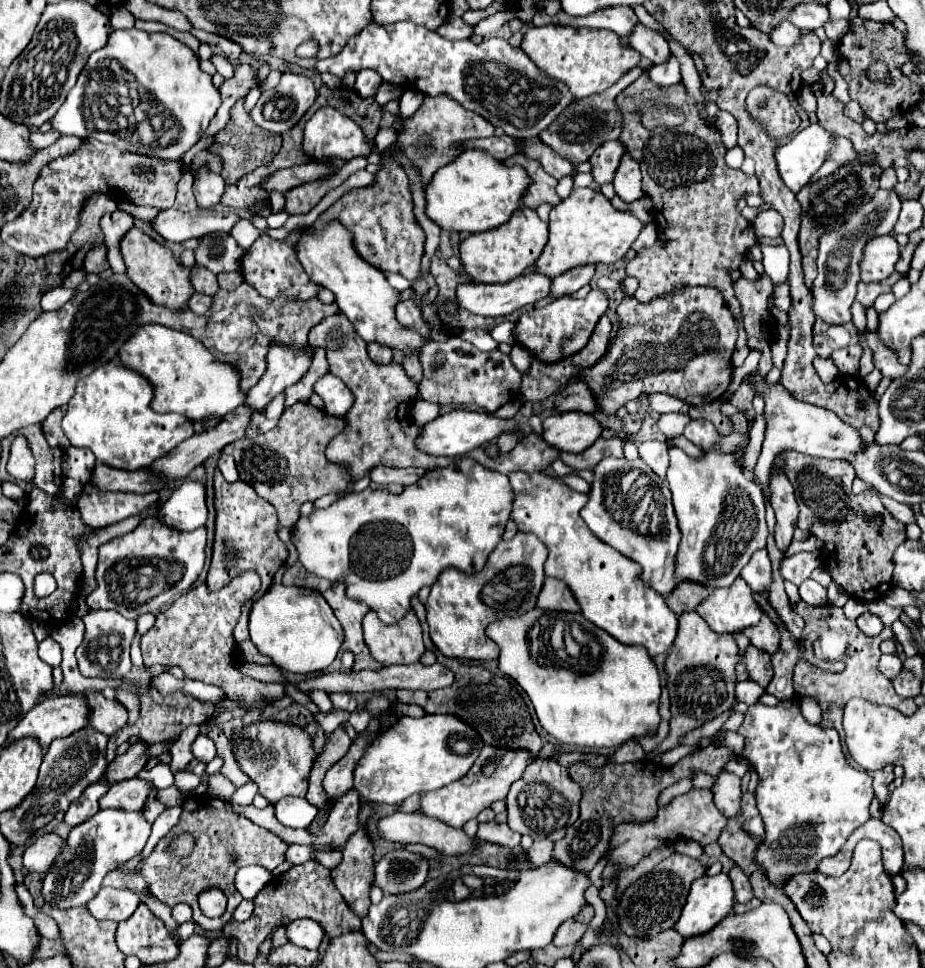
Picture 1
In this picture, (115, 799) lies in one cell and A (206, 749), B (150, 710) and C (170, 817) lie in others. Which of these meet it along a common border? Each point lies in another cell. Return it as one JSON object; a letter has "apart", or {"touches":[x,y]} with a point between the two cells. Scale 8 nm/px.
{"A":"apart","B":"apart","C":"apart"}

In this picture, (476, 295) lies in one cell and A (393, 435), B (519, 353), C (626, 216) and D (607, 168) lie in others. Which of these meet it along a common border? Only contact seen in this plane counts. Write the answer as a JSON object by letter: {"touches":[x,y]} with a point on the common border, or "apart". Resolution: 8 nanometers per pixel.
{"A":"apart","B":"apart","C":{"touches":[544,273]},"D":"apart"}

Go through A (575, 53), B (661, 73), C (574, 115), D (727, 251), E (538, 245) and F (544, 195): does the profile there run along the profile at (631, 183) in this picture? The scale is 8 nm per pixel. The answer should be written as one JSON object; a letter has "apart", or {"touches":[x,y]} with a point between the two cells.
{"A":"apart","B":"apart","C":"apart","D":{"touches":[640,171]},"E":"apart","F":"apart"}

